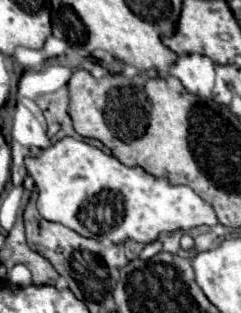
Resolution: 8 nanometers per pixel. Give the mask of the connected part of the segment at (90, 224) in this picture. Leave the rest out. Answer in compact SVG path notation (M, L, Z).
M63 138L43 150L39 156L27 158L25 168L35 182L39 194L37 210L45 220L63 224L79 236L93 238L103 244L125 244L127 240L149 244L163 232L189 232L197 226L215 226L219 222L213 208L205 200L201 200L189 186L177 184L175 188L171 182L157 182L157 178L147 174L143 168L127 168L111 154L101 152L99 148L83 140Z

